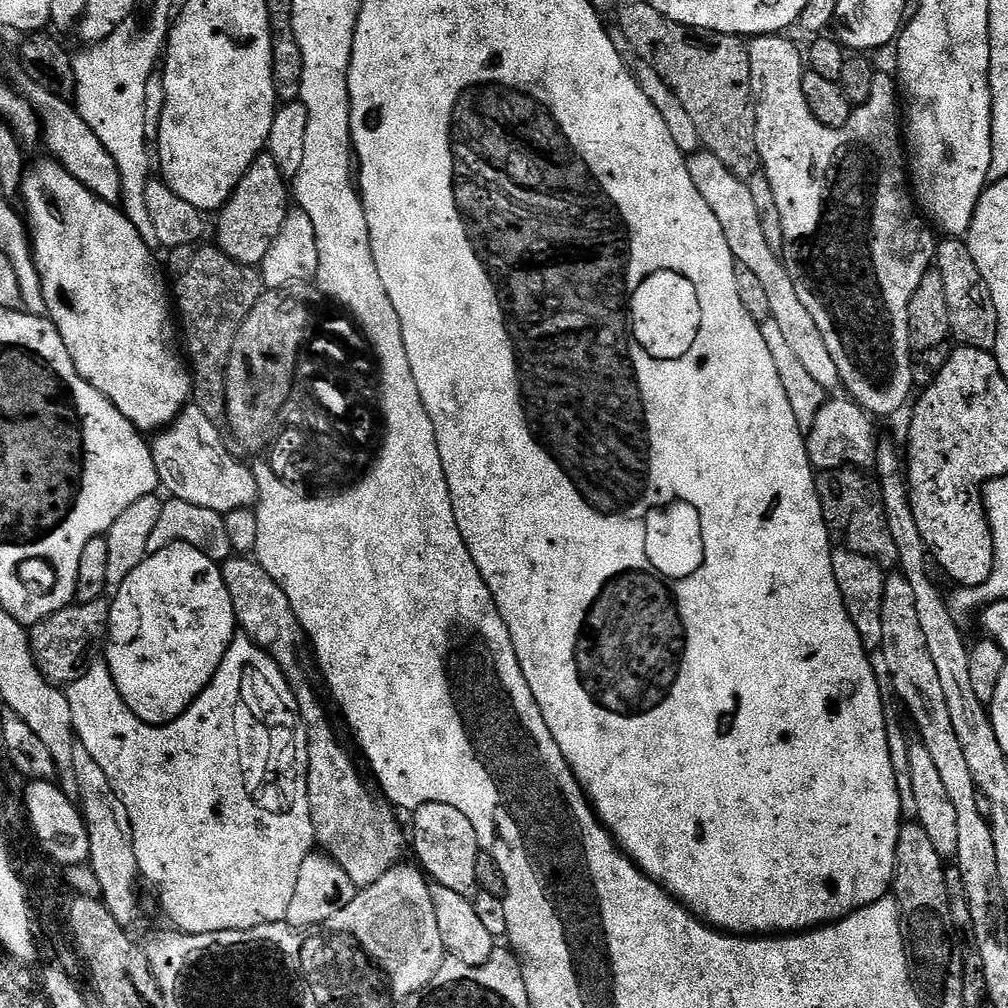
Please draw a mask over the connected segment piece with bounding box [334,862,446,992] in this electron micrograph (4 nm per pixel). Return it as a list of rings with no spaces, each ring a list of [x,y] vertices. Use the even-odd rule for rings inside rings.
[[[415,863],[412,864],[397,864],[382,874],[378,882],[359,889],[350,906],[334,914],[334,922],[338,926],[365,941],[372,955],[389,967],[399,992],[420,988],[428,976],[438,974],[446,959],[442,934],[438,934],[438,918],[434,914],[429,881],[425,873]]]

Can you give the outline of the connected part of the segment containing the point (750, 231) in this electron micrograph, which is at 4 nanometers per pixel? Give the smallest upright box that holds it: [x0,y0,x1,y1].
[687,150,841,390]

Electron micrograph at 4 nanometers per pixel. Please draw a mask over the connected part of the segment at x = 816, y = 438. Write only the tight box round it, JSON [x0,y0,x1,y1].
[806,399,878,469]

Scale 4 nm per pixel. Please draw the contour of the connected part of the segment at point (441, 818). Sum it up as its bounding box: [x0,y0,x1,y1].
[410,802,482,898]

